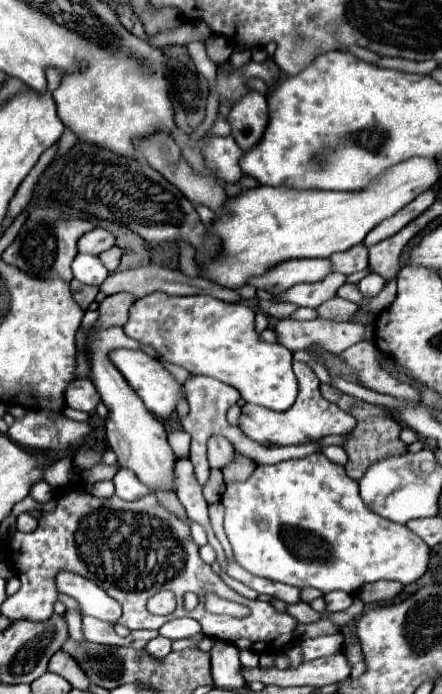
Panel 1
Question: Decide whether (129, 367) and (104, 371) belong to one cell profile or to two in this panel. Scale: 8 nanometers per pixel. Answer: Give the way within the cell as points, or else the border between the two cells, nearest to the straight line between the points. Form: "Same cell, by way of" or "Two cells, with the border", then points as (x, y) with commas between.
Two cells, with the border (155, 358), (148, 356), (142, 350), (127, 348), (116, 348), (108, 354), (109, 361), (116, 366), (119, 373), (128, 382), (129, 387), (138, 394)

